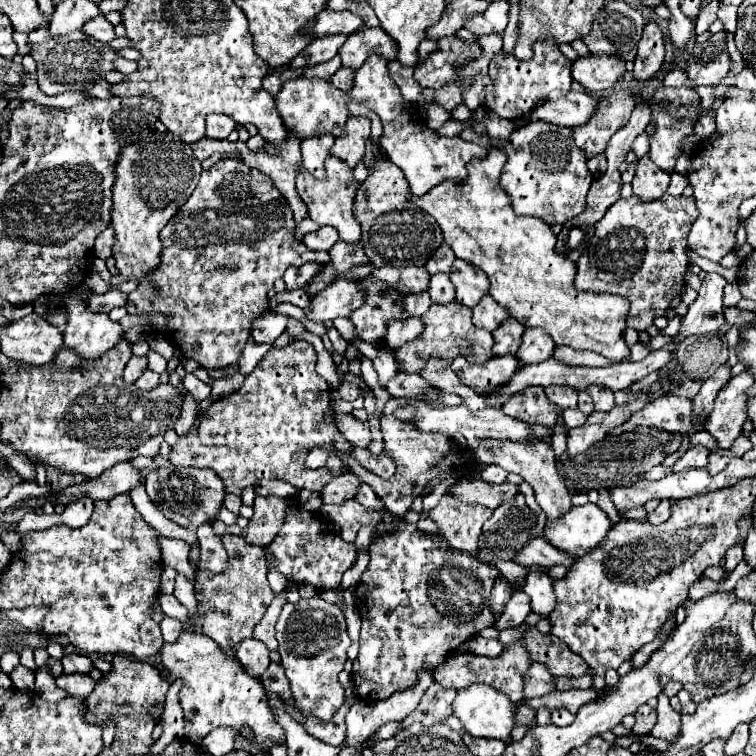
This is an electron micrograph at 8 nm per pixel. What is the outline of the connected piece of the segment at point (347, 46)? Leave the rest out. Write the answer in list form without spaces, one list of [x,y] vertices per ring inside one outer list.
[[[366,26],[366,28],[350,34],[348,40],[342,44],[342,48],[338,50],[338,54],[342,58],[344,68],[360,68],[364,64],[364,60],[372,54],[384,56],[386,60],[394,60],[396,46],[394,46],[392,38],[388,38],[388,34],[384,34],[384,30]]]

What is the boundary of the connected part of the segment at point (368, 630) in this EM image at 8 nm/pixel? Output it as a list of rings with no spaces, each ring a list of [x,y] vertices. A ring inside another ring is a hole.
[[[404,520],[398,522],[394,532],[372,542],[370,564],[354,588],[356,608],[362,618],[362,634],[360,654],[352,668],[352,682],[360,700],[384,700],[394,692],[412,686],[424,666],[438,666],[466,640],[492,626],[494,614],[490,610],[490,590],[498,578],[502,578],[502,574],[494,566],[480,562],[464,550],[450,548],[446,540],[424,534],[416,528],[416,524],[408,524]]]

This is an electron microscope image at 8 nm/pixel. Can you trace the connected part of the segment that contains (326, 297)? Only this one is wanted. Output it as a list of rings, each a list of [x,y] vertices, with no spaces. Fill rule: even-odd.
[[[336,280],[334,284],[312,296],[310,310],[306,310],[306,316],[316,324],[326,324],[336,318],[348,318],[362,304],[364,294],[360,294],[358,282]]]

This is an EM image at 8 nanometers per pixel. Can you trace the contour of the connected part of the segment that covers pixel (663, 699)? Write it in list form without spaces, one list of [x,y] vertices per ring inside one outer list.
[[[662,691],[658,697],[656,712],[658,721],[651,730],[651,735],[656,738],[672,741],[678,736],[680,731],[680,713],[676,712],[670,705],[670,699]]]

